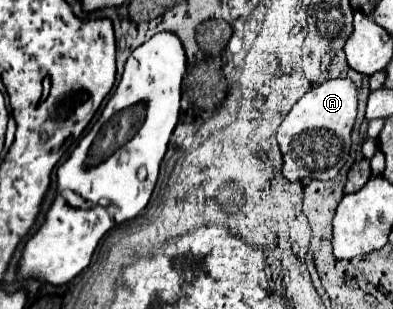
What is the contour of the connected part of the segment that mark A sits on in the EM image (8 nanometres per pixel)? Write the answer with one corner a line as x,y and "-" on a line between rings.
330,79
302,95
278,127
276,141
282,153
282,175
288,181
304,177
328,181
338,175
350,157
350,131
356,121
356,85
348,79

